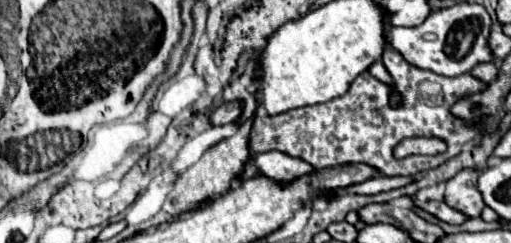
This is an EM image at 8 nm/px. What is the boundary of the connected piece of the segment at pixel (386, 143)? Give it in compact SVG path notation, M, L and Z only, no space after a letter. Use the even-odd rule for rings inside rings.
M386 47L384 67L394 81L392 85L378 81L366 71L354 79L354 85L348 89L346 95L336 97L334 101L306 105L278 115L268 115L262 107L258 107L252 127L250 151L282 151L290 157L298 157L310 163L314 169L364 163L386 177L408 177L430 171L444 161L456 157L462 151L462 145L482 131L482 125L468 125L460 117L454 117L450 113L450 107L466 95L488 89L488 83L476 79L470 73L458 77L442 77L418 69L392 47ZM392 93L400 95L398 107L390 105ZM300 133L308 133L310 141L302 143ZM406 137L438 137L446 141L448 149L440 155L410 155L406 159L394 159L394 147Z

